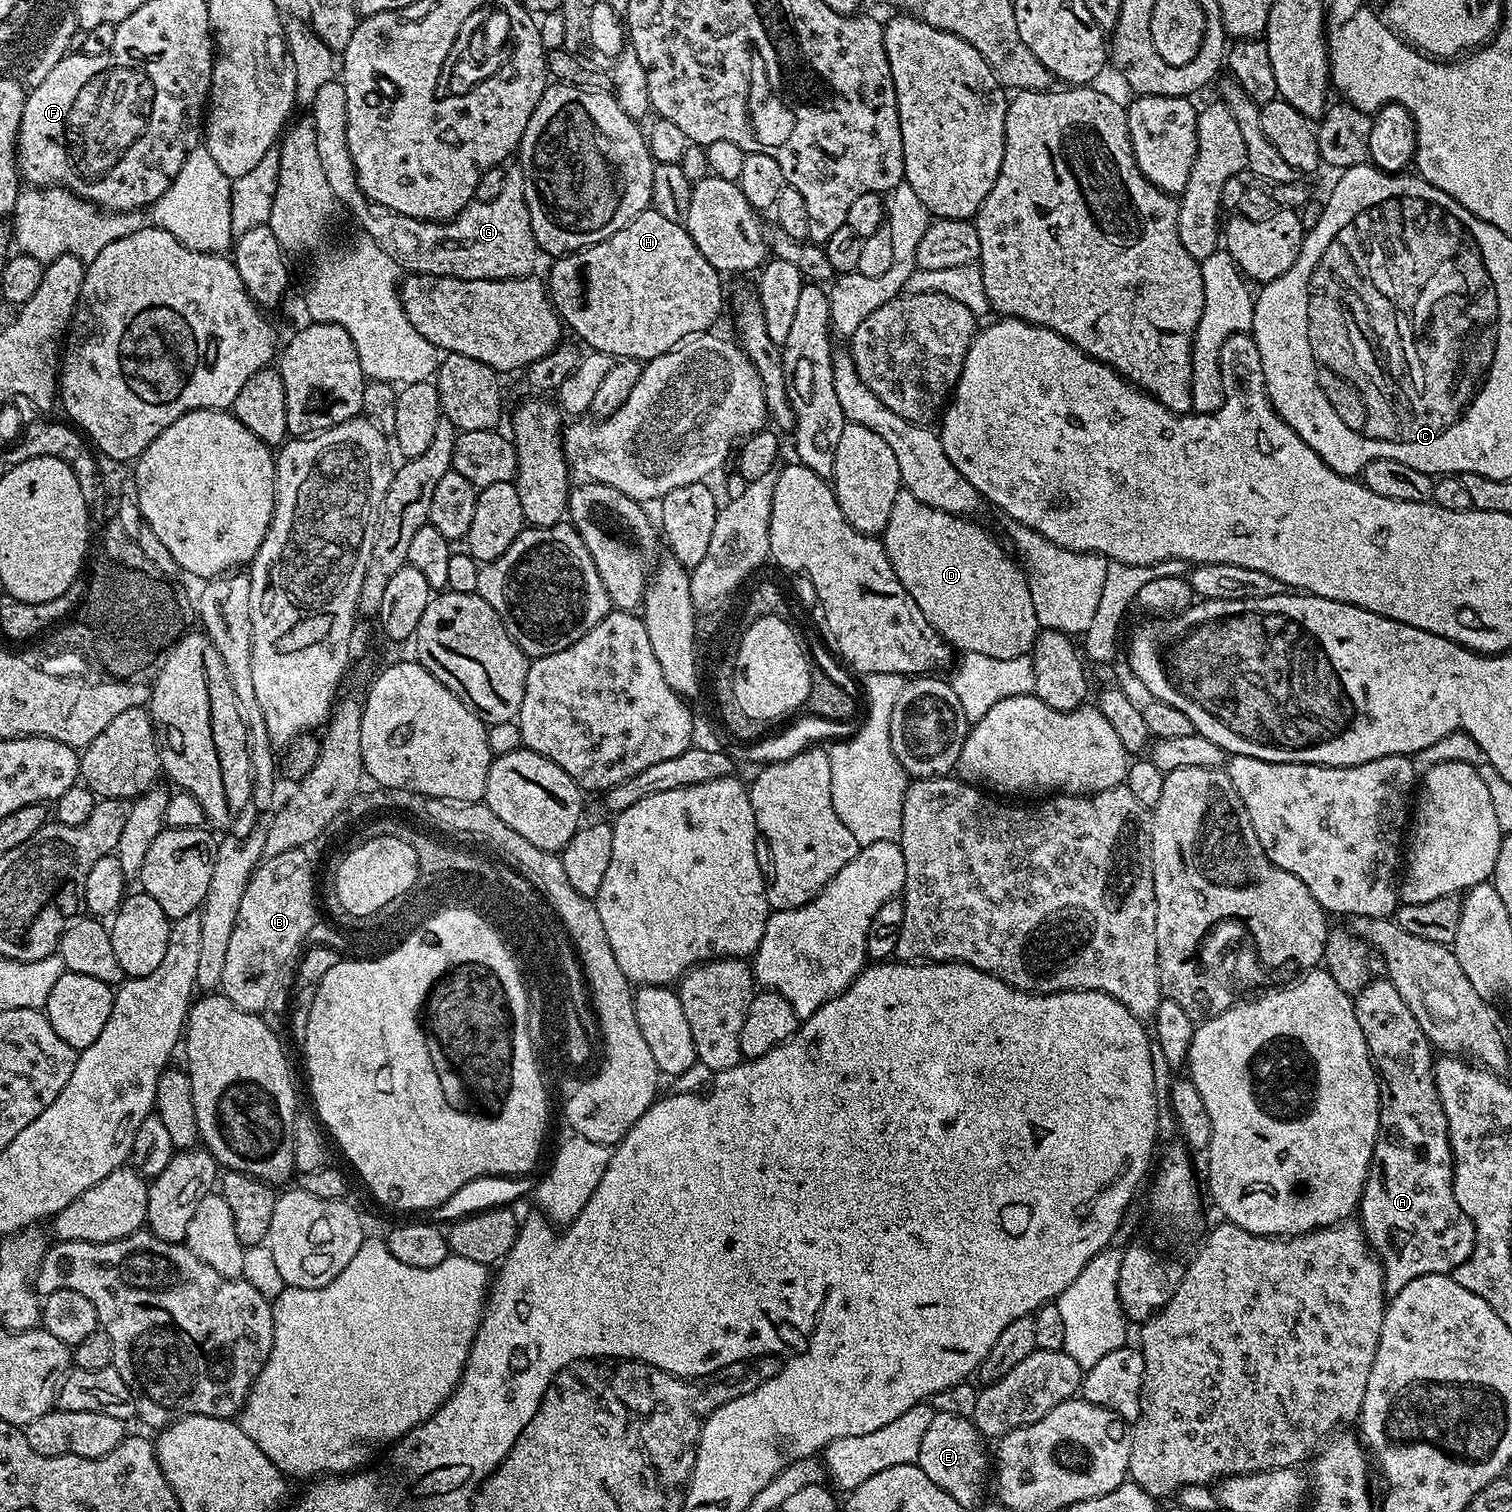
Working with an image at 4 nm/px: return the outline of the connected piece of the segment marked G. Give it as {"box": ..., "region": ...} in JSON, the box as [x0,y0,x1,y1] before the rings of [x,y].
{"box":[310,79,538,280],"region":[[[333,79],[324,86],[318,88],[318,92],[314,94],[314,100],[310,105],[310,119],[312,121],[312,129],[314,134],[318,138],[318,155],[322,162],[322,170],[326,173],[326,179],[330,182],[330,190],[336,195],[337,201],[341,205],[344,204],[352,211],[354,219],[360,223],[359,231],[363,235],[369,236],[376,240],[376,245],[382,250],[386,250],[386,254],[390,254],[390,258],[394,258],[394,262],[398,262],[401,269],[407,270],[412,274],[419,274],[421,276],[453,276],[459,280],[519,280],[521,278],[528,278],[533,275],[532,267],[536,264],[536,256],[538,257],[538,249],[536,246],[536,239],[534,238],[534,230],[530,226],[530,210],[526,206],[526,194],[524,193],[524,179],[522,178],[522,170],[518,166],[509,167],[504,173],[504,185],[502,191],[498,194],[498,198],[490,198],[490,202],[482,202],[476,200],[473,203],[468,204],[458,213],[452,220],[419,220],[418,218],[410,218],[406,214],[401,212],[395,212],[390,210],[386,206],[381,204],[375,204],[373,200],[368,199],[365,196],[364,191],[360,188],[360,183],[356,177],[356,171],[354,170],[354,162],[350,158],[350,150],[346,146],[346,90],[343,83],[339,79]]]}

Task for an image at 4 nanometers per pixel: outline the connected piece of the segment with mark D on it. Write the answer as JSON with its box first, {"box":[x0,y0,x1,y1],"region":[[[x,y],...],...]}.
{"box":[882,491,1041,659],"region":[[[900,491],[890,509],[890,522],[886,522],[882,543],[888,560],[898,574],[898,582],[906,586],[910,598],[922,614],[938,630],[938,634],[961,653],[975,652],[987,657],[1010,659],[1027,656],[1032,651],[1037,632],[1041,631],[1034,614],[1034,598],[1030,598],[1027,575],[1015,559],[1004,553],[1004,548],[972,518],[955,516],[918,502],[914,494]]]}

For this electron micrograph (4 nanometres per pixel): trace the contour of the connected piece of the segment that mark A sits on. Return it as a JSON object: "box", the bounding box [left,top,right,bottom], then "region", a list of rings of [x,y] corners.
{"box":[1354,978,1476,1297],"region":[[[1373,978],[1369,980],[1368,985],[1361,992],[1355,993],[1354,1003],[1356,1005],[1356,1013],[1358,1014],[1358,1026],[1362,1026],[1362,1034],[1366,1038],[1368,1053],[1372,1055],[1372,1063],[1376,1066],[1380,1082],[1380,1127],[1382,1129],[1380,1137],[1376,1139],[1376,1145],[1372,1148],[1370,1170],[1364,1183],[1364,1193],[1360,1199],[1360,1207],[1358,1209],[1358,1223],[1363,1228],[1364,1237],[1368,1239],[1368,1244],[1372,1247],[1372,1251],[1375,1252],[1376,1259],[1384,1267],[1385,1293],[1389,1297],[1394,1297],[1400,1293],[1402,1286],[1406,1286],[1414,1278],[1422,1278],[1430,1274],[1451,1274],[1462,1262],[1466,1262],[1466,1258],[1470,1258],[1470,1254],[1474,1250],[1476,1231],[1472,1225],[1471,1218],[1464,1213],[1462,1206],[1458,1206],[1458,1202],[1454,1198],[1452,1147],[1448,1137],[1446,1114],[1442,1110],[1442,1102],[1440,1101],[1438,1086],[1436,1085],[1432,1044],[1426,1038],[1426,1034],[1422,1034],[1422,1026],[1418,1026],[1418,1018],[1414,1018],[1414,1014],[1410,1014],[1410,1006],[1406,1006],[1402,994],[1398,994],[1398,990],[1394,990],[1394,986],[1387,978]]]}

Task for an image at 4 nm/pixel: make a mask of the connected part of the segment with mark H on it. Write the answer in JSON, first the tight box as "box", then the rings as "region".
{"box":[546,210,726,362],"region":[[[651,210],[638,214],[638,218],[634,218],[626,226],[622,226],[622,230],[618,230],[618,234],[614,234],[597,244],[592,244],[588,248],[581,248],[579,252],[570,252],[567,256],[559,257],[553,264],[556,265],[553,266],[548,280],[546,279],[546,291],[551,299],[552,307],[560,315],[561,321],[567,327],[569,324],[576,331],[577,338],[582,343],[589,344],[587,347],[591,351],[605,352],[621,360],[647,362],[666,354],[670,349],[683,344],[685,340],[691,337],[707,333],[711,329],[708,327],[719,318],[720,307],[723,304],[725,307],[726,304],[726,292],[724,296],[724,288],[720,285],[721,273],[717,272],[714,266],[710,266],[710,262],[706,262],[706,258],[702,258],[702,250],[698,250],[694,238],[690,238],[688,229],[684,227],[680,220],[662,218],[662,214]]]}

